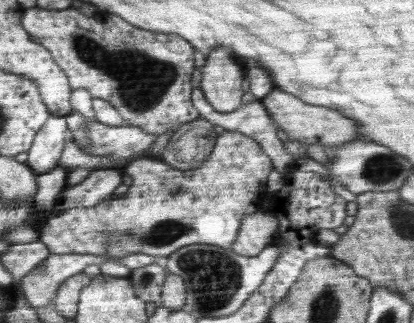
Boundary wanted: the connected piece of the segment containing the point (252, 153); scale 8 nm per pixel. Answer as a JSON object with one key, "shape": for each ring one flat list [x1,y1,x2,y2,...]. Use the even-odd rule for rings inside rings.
{"shape":[[225,131,218,135,208,159,193,170,177,170,160,158,139,156,129,161,123,169,134,180,134,185,123,198,111,197,111,200,96,206,67,210,61,216,44,220,38,241,50,254,91,254,104,257,108,261,100,266,100,271,115,278,127,278,130,270,122,260,133,254,147,254,165,259,188,245,230,248,237,238,243,218,262,210,268,197,267,176,273,169,271,159,263,152,260,144,237,131]]}

